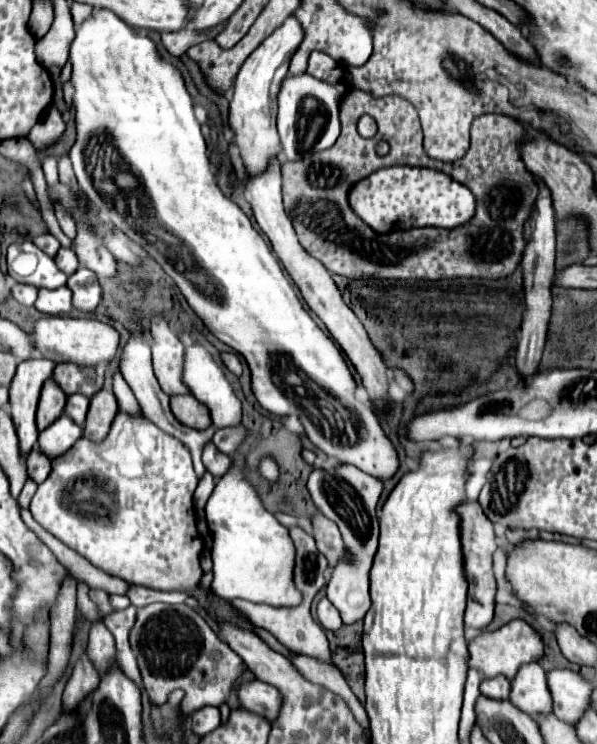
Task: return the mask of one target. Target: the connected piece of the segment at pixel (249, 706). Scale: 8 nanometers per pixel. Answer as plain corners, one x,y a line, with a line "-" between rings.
253,680
239,686
239,700
241,706
249,712
255,712
263,718
267,718
271,724
277,720
277,714
281,712
281,694
275,686
269,686
265,682

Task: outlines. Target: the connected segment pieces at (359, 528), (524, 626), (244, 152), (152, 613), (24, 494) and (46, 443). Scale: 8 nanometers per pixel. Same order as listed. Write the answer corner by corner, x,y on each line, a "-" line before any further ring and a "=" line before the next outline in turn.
343,464
331,472
325,472
321,468
313,470
307,482
307,488
311,492
311,498
315,506
333,520
339,530
341,538
345,542
345,558
337,562
333,568
331,580
327,584
327,598
331,604
339,610
343,624
353,624
365,616
369,610
369,568
373,562
373,556
377,552
377,538
379,538
379,524
377,524
377,500
383,490
381,480
365,474
363,470
=
513,620
495,632
481,632
477,638
469,642
469,654
471,654
469,666
485,674
485,678
505,676
509,680
517,676
517,670
523,664
539,662
545,656
541,636
525,620
=
289,16
253,54
243,62
235,86
233,86
233,100
229,106
229,126
235,132
235,142
239,146
245,170
255,174
257,170
265,170
271,156
281,154
279,134
275,128
277,116
277,94
281,82
289,72
289,62
297,52
299,42
303,42
303,26
297,22
295,16
=
149,604
137,612
137,622
129,634
131,650
137,656
145,690
153,704
163,704
175,688
185,690
181,710
191,714
203,706
221,706
227,700
245,664
187,604
=
27,478
25,486
23,486
23,490
21,490
21,496
19,496
19,504
21,504
23,508
29,508
29,502
31,502
31,498
33,498
35,490
37,490
37,484
35,484
31,478
=
65,412
43,432
39,432
39,450
45,452
49,458
55,458
69,450
73,442
77,442
83,436
83,430
79,424
75,424

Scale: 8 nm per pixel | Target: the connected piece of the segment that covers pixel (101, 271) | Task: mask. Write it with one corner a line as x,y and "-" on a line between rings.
77,226
75,252
77,252
79,260
97,274
100,283
105,278
117,276
117,264
115,264
113,256
103,248
101,238
93,236
85,226

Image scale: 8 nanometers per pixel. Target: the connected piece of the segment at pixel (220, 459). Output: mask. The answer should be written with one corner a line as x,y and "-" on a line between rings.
209,442
209,444
205,446
205,450
203,450
203,464
205,464
205,468
207,468
215,478
219,478
219,476
223,476
223,474
229,470
231,460
229,460
229,456
221,454
221,452
213,446
213,442

